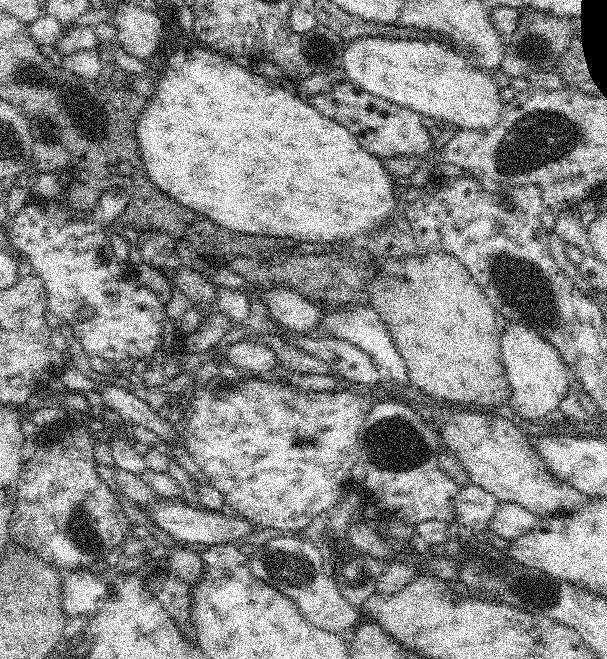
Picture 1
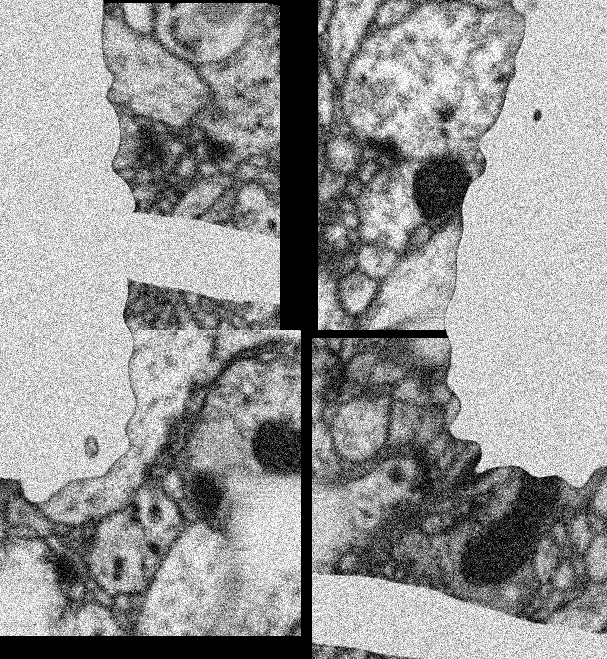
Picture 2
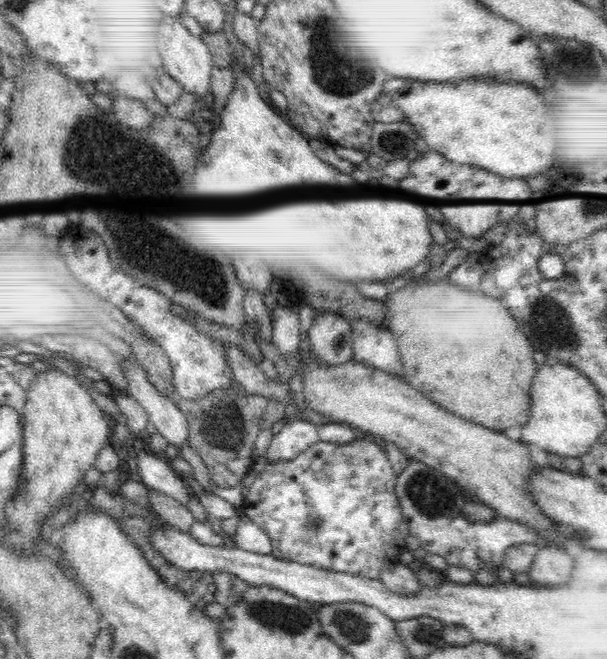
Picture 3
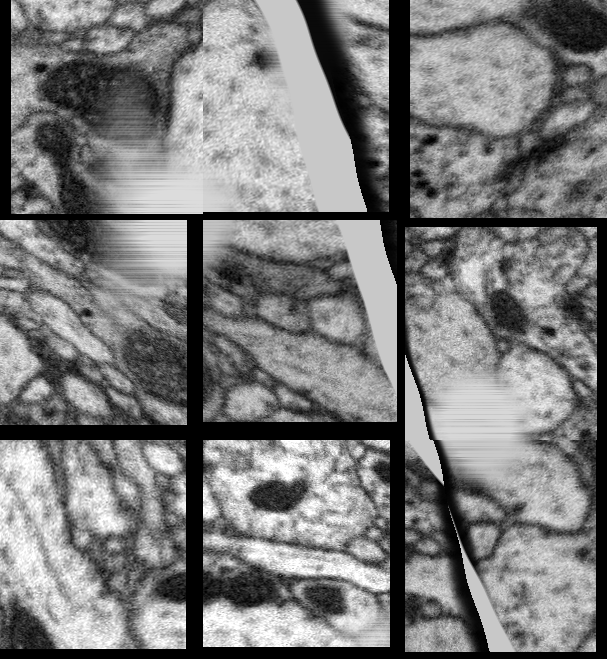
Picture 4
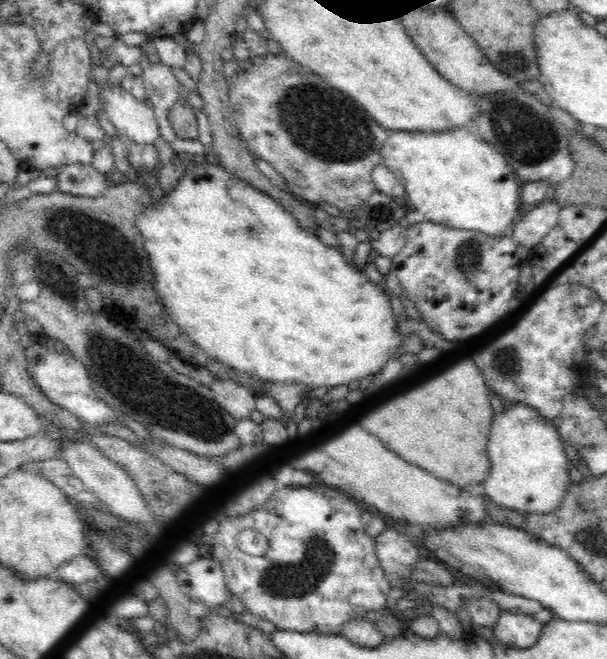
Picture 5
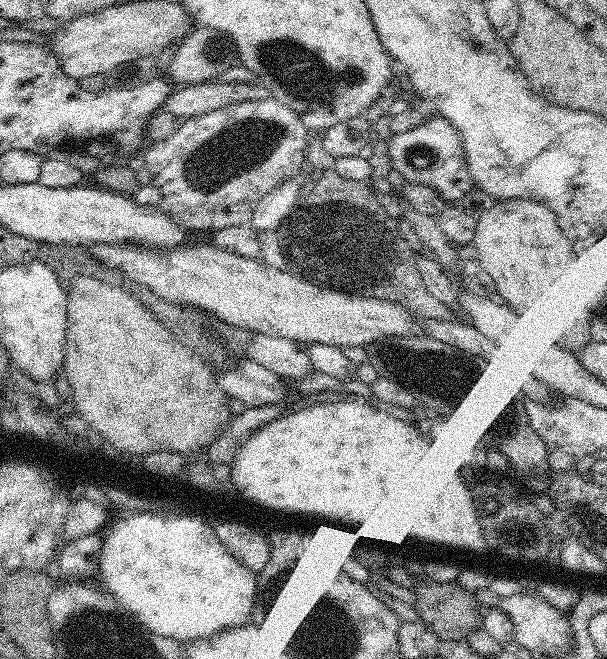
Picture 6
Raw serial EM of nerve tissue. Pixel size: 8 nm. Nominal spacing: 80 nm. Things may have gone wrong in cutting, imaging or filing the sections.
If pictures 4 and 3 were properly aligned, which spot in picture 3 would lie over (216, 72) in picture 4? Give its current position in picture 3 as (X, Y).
(245, 171)

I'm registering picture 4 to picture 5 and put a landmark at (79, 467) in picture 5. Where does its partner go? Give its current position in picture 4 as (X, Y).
(27, 293)

